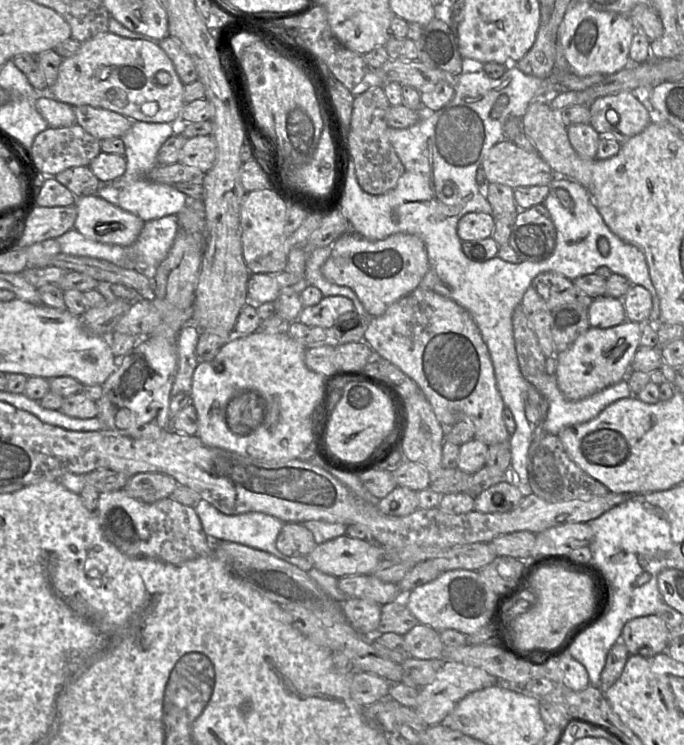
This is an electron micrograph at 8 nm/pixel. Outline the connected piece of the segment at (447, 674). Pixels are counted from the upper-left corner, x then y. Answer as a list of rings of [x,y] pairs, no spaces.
[[[444,660],[434,680],[419,688],[418,704],[414,710],[426,725],[432,726],[439,724],[465,696],[476,690],[494,686],[498,681],[499,679],[497,677],[481,668]]]

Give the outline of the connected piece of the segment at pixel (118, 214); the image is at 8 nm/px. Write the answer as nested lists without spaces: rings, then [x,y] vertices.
[[[97,194],[76,198],[75,205],[77,218],[73,229],[100,243],[130,246],[145,224],[138,216]]]

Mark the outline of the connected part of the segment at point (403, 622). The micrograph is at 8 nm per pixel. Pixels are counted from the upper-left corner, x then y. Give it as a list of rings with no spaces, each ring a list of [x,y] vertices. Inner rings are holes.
[[[401,598],[381,606],[377,635],[392,632],[403,636],[418,623],[416,617],[410,612]]]

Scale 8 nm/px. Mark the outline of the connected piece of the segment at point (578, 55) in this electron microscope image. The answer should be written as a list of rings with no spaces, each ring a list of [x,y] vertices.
[[[575,2],[559,27],[559,37],[570,71],[580,77],[611,75],[630,64],[630,48],[636,30],[628,16],[599,11],[586,2]]]

